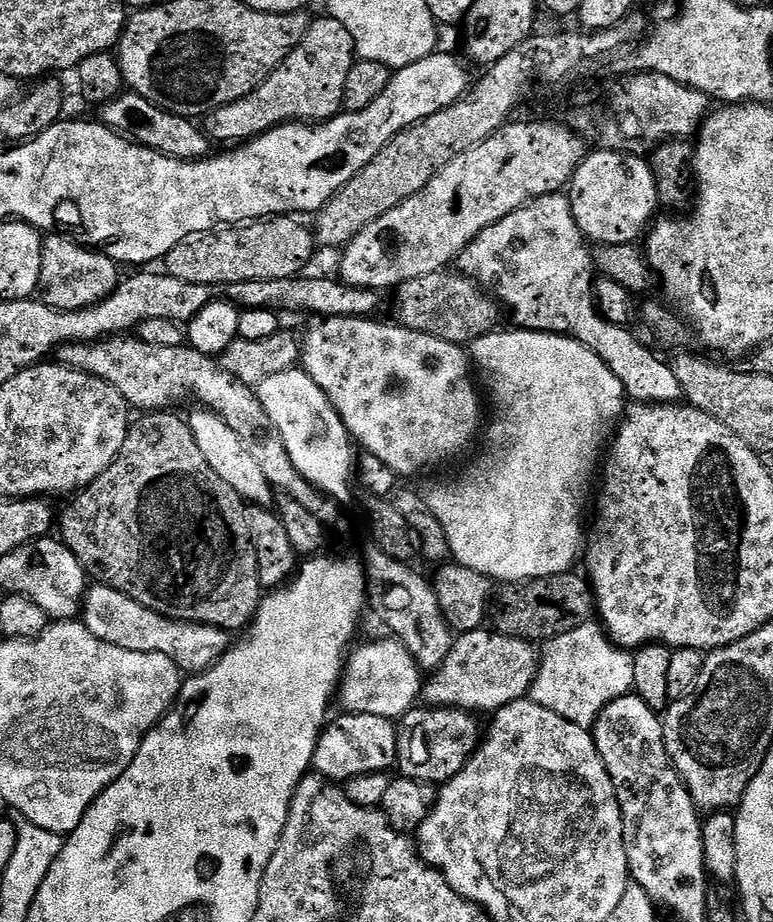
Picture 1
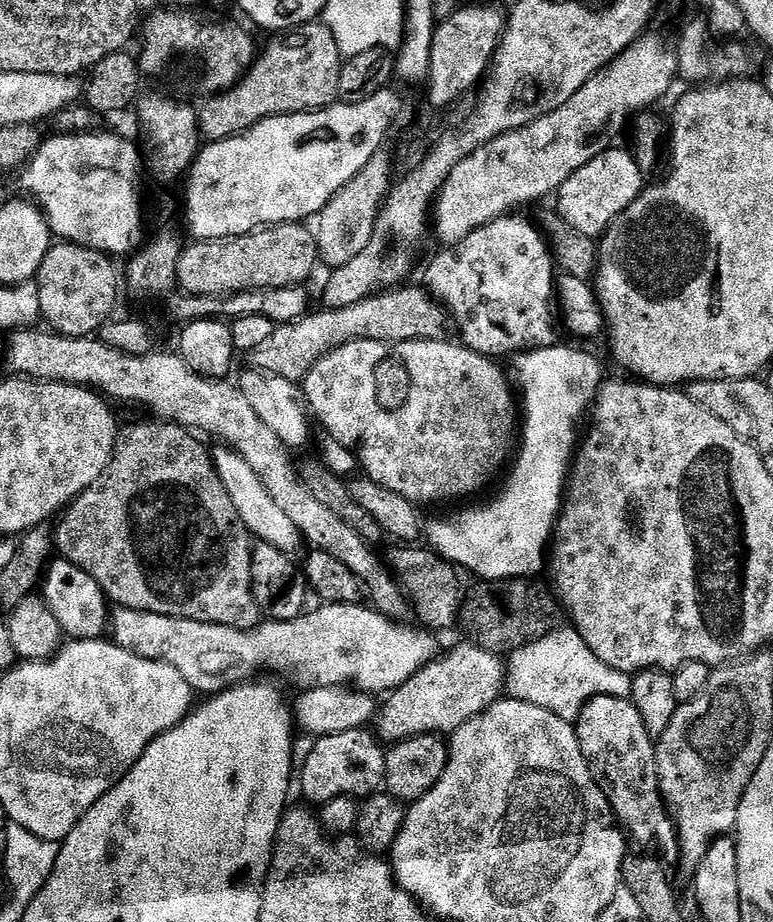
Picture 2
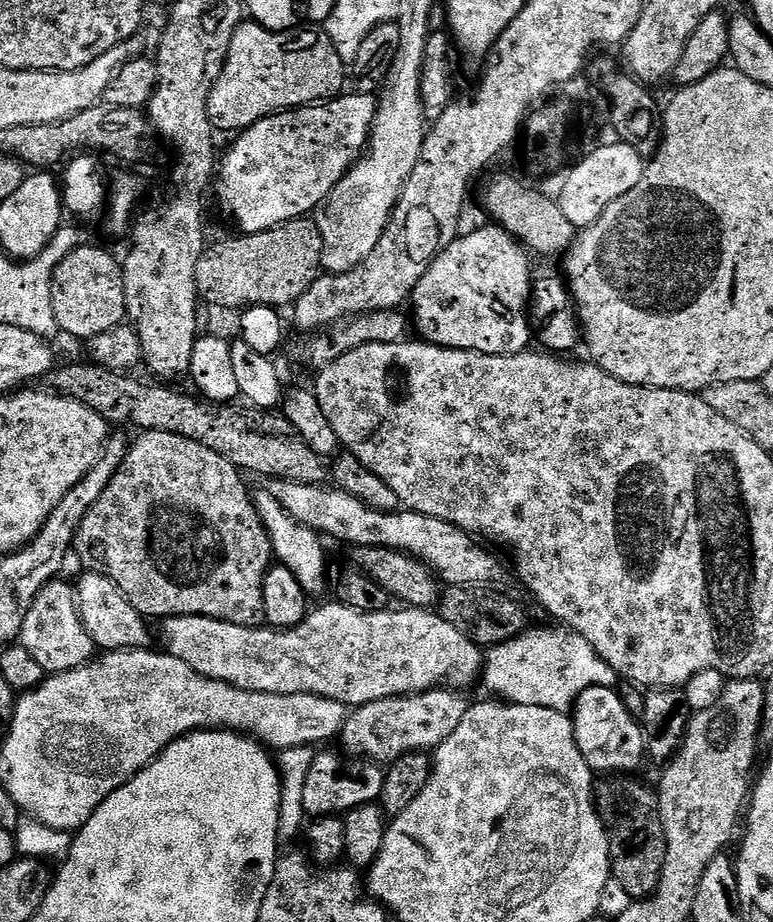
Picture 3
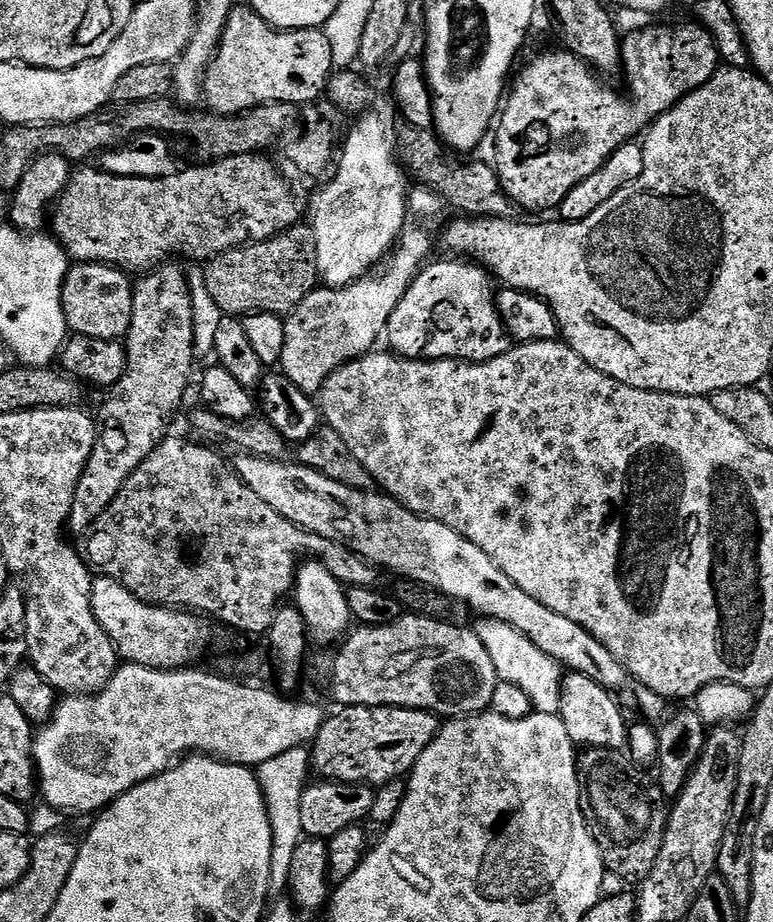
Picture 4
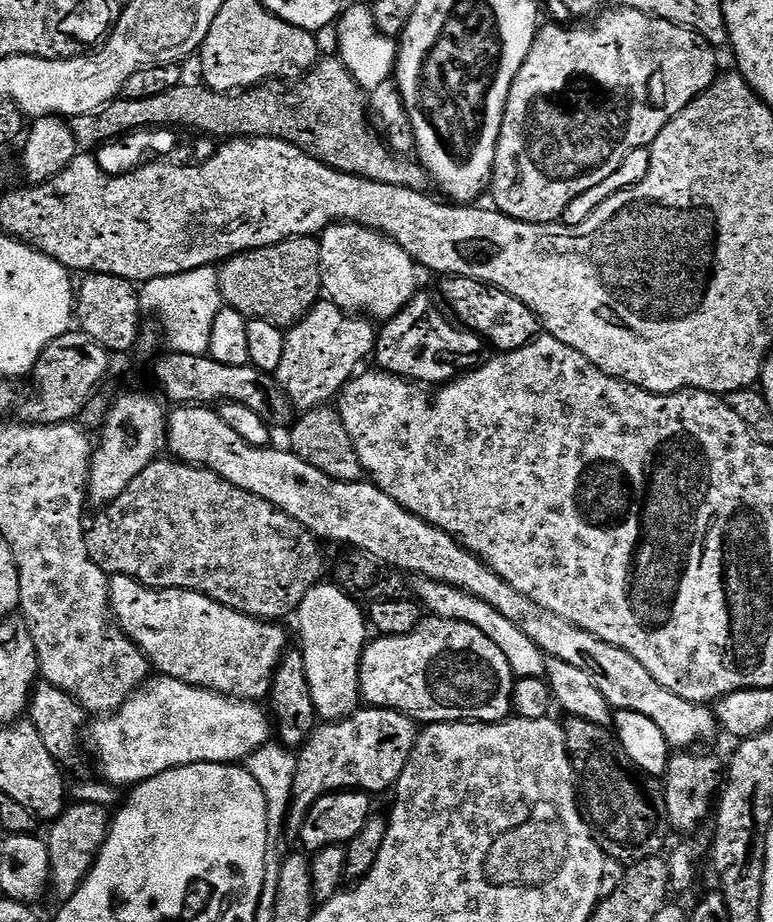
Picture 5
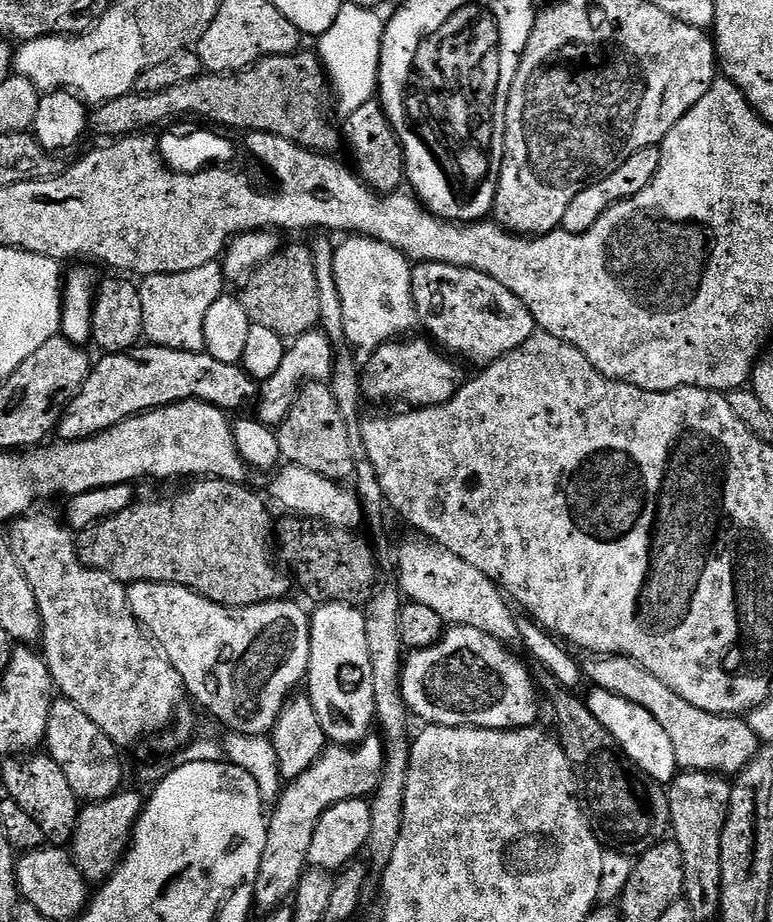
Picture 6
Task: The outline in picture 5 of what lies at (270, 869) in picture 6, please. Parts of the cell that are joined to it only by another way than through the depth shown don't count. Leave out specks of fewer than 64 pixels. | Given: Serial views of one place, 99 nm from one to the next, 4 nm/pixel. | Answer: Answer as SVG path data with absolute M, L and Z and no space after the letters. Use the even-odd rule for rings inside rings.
M361 707L345 720L324 722L304 741L296 757L291 807L287 823L303 824L306 814L318 798L332 792L367 792L377 794L393 787L406 770L406 762L416 745L417 721L393 708Z

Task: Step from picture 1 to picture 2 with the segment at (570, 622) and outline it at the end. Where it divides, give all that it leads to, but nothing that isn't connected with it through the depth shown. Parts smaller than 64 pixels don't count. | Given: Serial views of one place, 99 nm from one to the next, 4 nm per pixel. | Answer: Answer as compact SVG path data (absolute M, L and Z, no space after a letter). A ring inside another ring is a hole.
M528 578L485 580L467 589L459 612L459 627L471 643L497 654L511 654L522 646L561 627L562 605L555 591L543 588ZM481 624L481 625L480 625ZM484 628L488 633L484 633Z

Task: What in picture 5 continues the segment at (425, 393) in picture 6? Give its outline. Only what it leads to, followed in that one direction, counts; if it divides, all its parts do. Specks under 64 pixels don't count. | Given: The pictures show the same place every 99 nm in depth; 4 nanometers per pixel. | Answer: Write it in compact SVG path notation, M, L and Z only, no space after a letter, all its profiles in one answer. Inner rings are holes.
M415 295L399 314L383 321L377 331L375 367L421 386L443 386L457 376L479 368L490 356L485 338L454 322L445 312L436 305L434 297Z

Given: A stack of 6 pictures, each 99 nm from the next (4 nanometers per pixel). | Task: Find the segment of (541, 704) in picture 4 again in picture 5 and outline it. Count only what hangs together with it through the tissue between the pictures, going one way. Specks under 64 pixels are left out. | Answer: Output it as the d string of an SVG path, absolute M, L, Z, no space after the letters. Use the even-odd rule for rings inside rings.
M419 579L415 585L414 592L419 603L437 619L464 621L468 625L481 630L495 645L497 645L506 656L507 662L511 666L513 675L518 678L542 678L545 672L546 657L537 645L522 634L516 626L511 625L509 621L498 610L482 602L461 588L450 586L448 583L438 583L437 580Z

